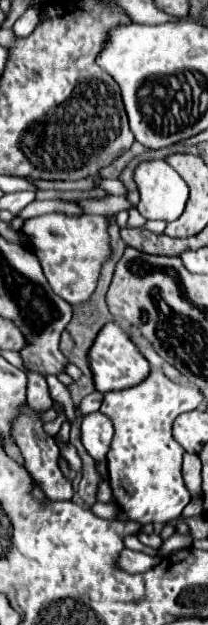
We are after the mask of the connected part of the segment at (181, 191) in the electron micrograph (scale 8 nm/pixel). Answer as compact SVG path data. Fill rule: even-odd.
M146 161L136 169L140 191L138 211L144 219L174 221L182 215L188 201L188 185L166 161Z

